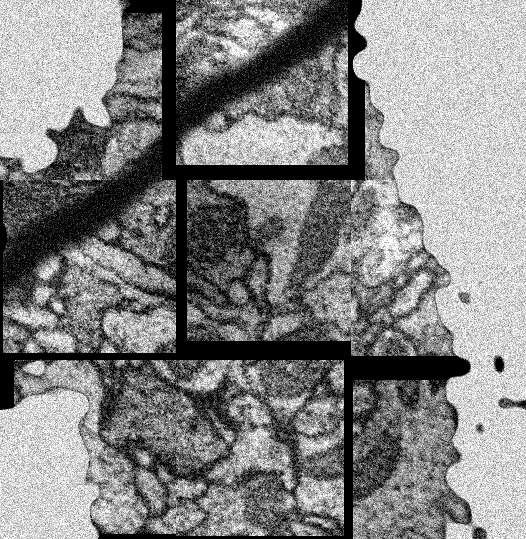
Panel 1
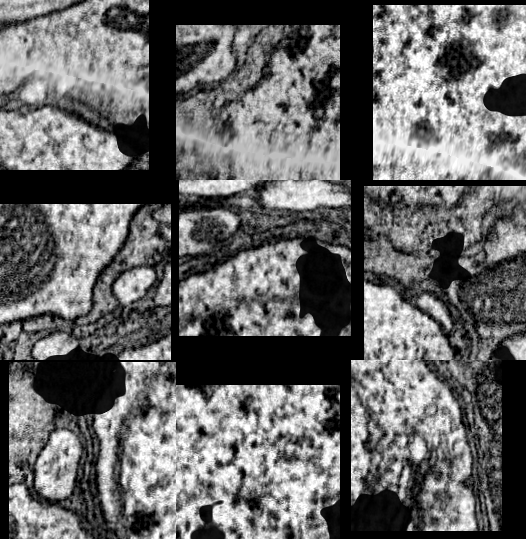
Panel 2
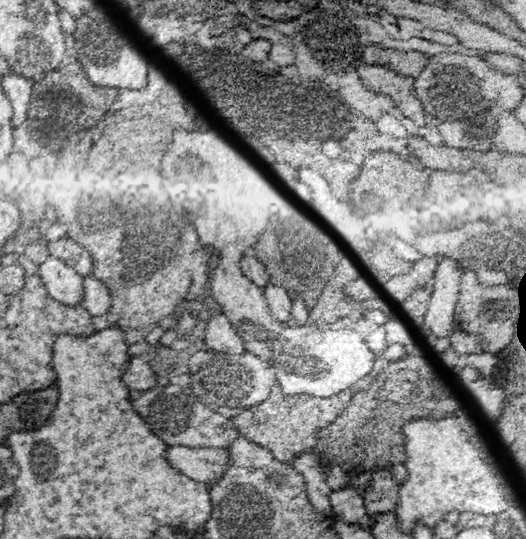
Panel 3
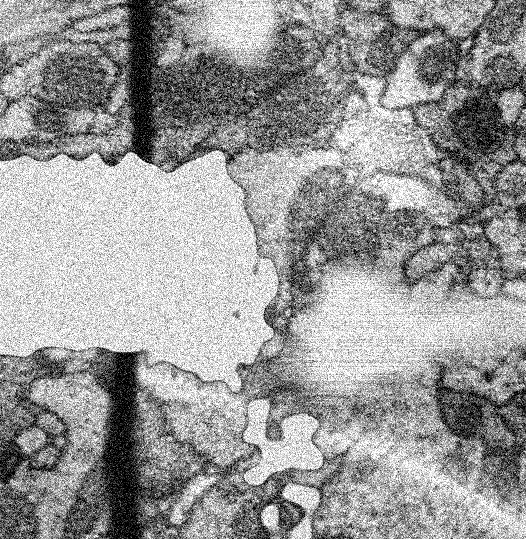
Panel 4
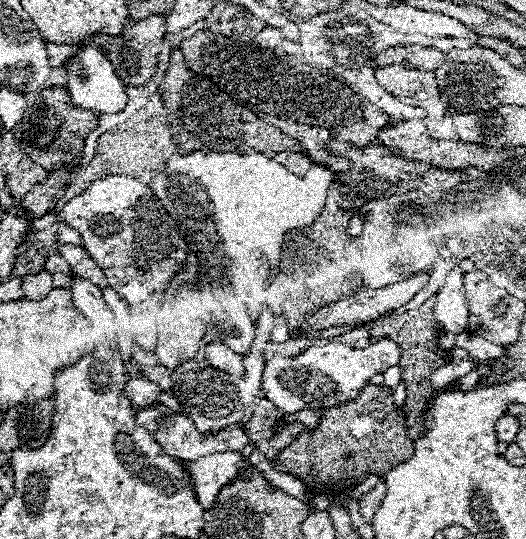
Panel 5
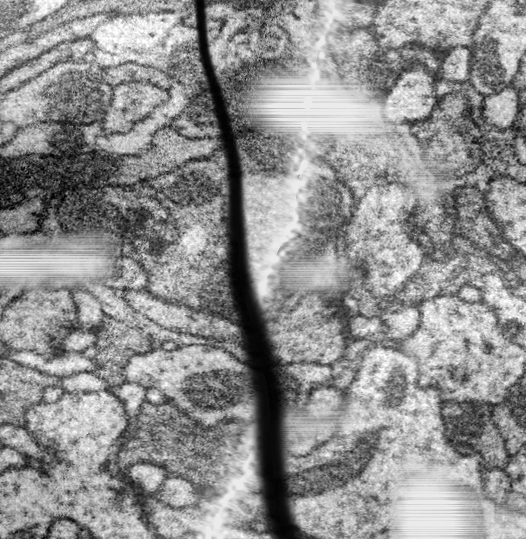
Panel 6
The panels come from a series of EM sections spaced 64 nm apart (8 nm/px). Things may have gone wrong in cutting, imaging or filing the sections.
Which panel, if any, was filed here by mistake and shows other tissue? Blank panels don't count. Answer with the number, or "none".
2

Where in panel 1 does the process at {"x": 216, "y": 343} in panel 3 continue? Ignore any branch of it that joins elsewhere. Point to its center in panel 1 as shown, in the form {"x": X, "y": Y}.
{"x": 283, "y": 324}

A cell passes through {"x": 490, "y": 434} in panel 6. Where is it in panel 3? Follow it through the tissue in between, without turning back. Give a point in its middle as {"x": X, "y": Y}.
{"x": 27, "y": 410}

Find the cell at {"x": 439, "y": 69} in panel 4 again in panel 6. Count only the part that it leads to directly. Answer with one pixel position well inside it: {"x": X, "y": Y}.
{"x": 413, "y": 99}

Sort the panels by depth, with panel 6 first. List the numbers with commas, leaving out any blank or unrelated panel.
6, 1, 5, 4, 3

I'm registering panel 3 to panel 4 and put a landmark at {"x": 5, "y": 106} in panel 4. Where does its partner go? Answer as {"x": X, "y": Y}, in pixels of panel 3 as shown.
{"x": 521, "y": 120}

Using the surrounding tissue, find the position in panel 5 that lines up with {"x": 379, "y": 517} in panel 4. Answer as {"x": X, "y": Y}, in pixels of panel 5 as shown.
{"x": 130, "y": 515}

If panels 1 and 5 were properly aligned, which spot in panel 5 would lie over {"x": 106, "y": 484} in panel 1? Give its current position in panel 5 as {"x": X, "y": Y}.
{"x": 414, "y": 506}

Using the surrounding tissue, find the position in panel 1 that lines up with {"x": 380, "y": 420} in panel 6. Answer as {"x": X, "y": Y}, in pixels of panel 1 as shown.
{"x": 396, "y": 431}

